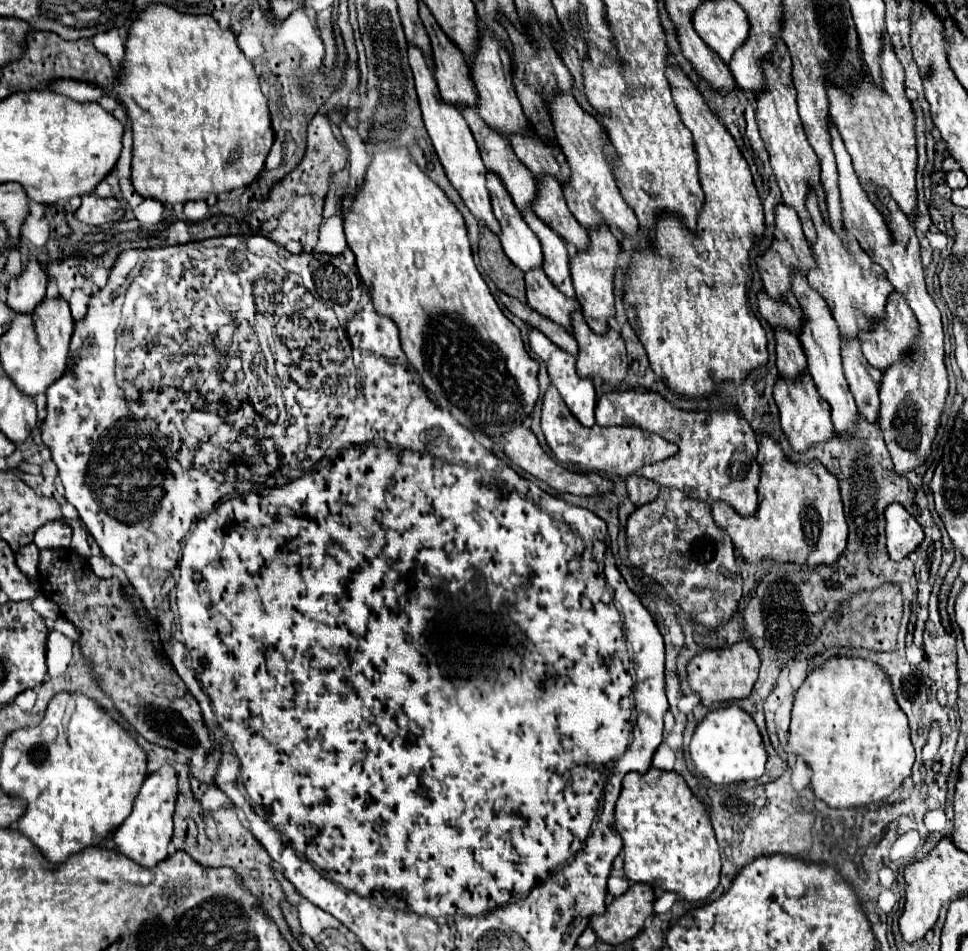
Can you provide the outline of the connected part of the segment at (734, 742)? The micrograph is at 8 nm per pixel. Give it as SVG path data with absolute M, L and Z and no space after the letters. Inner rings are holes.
M728 705L710 711L698 723L690 741L690 757L698 775L706 781L712 785L728 785L760 779L766 763L766 749L754 719L738 705Z

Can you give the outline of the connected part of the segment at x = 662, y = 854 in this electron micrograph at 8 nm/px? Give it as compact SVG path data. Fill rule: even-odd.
M650 767L648 773L628 773L616 801L616 829L624 841L624 875L634 883L648 883L662 891L676 893L680 899L704 901L720 881L720 851L706 807L694 797L682 775Z

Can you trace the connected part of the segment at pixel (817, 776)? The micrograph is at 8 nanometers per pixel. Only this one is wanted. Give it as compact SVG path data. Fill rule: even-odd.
M858 657L828 659L820 669L806 677L794 697L788 749L796 757L802 757L812 769L810 787L814 795L828 807L840 809L856 809L858 805L884 801L902 785L914 765L914 747L910 743L908 719L894 699L890 679L876 663Z

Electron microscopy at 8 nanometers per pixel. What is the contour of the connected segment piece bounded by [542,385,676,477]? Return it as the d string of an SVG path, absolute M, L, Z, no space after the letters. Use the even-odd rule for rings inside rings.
M550 385L542 399L542 433L546 437L548 447L556 455L558 461L562 461L568 467L582 467L582 469L598 469L604 473L616 473L620 477L628 477L632 473L638 473L644 465L654 465L658 461L664 461L672 455L676 455L676 445L654 435L648 431L642 431L638 427L584 427L578 423L578 419L568 411L568 407L562 403L560 393L556 387Z

